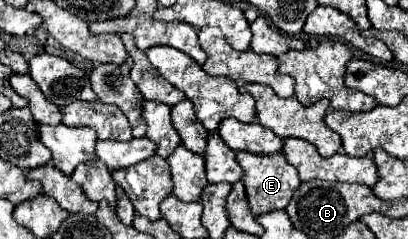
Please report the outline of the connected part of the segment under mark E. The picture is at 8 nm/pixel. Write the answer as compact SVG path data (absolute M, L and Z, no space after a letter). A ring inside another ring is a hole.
M236 153L238 163L244 169L244 187L246 187L246 197L250 201L250 207L256 215L262 213L270 213L276 209L286 209L286 205L292 199L292 193L296 191L296 187L300 187L300 179L296 169L284 159L284 153L276 153L276 155L254 155L254 153Z

